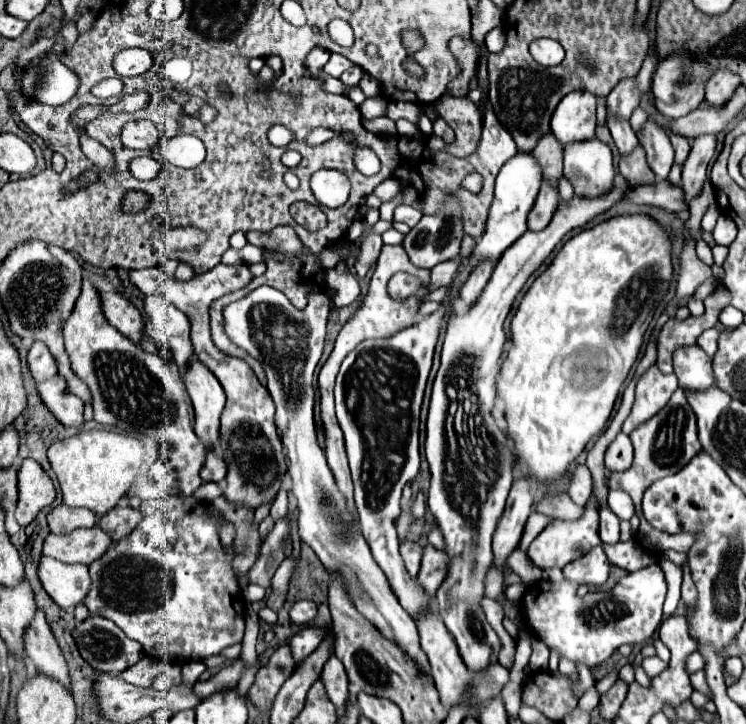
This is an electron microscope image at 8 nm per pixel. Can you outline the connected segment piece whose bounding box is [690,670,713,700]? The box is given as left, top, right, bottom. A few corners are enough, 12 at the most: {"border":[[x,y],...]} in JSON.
{"border":[[704,670],[691,674],[690,683],[694,690],[713,694],[708,687]]}

